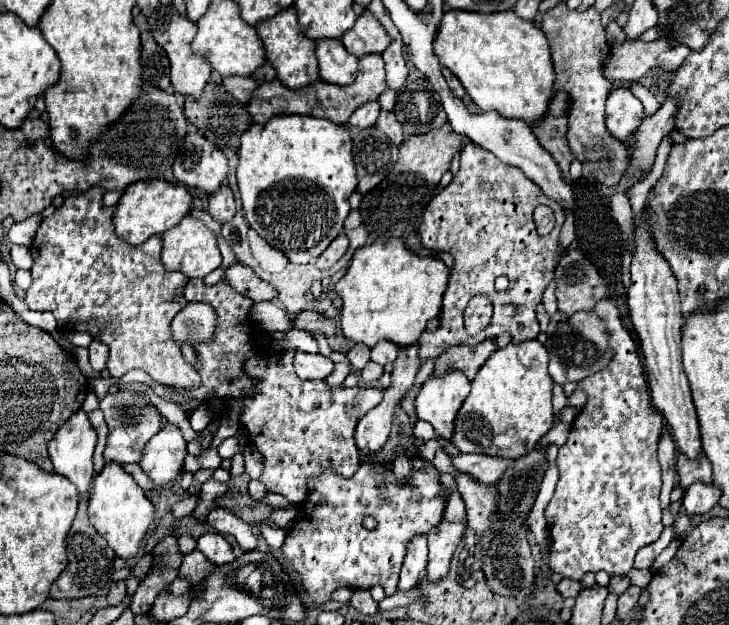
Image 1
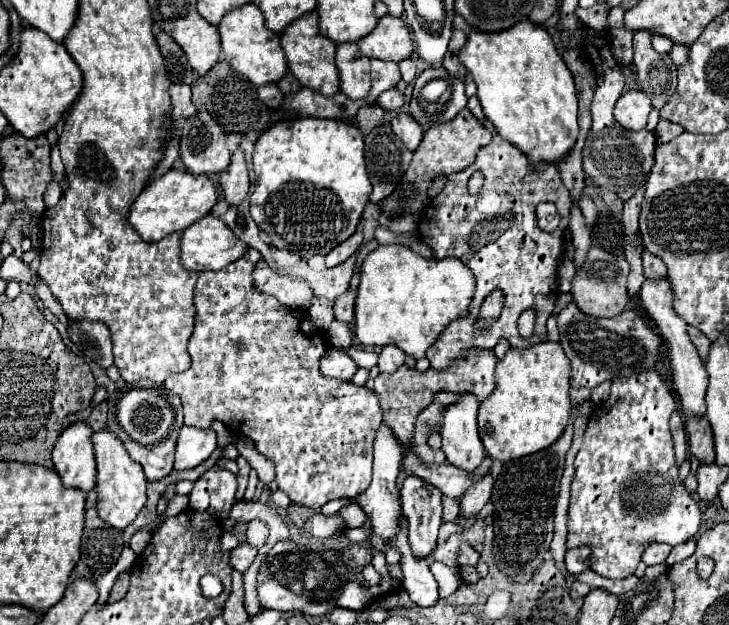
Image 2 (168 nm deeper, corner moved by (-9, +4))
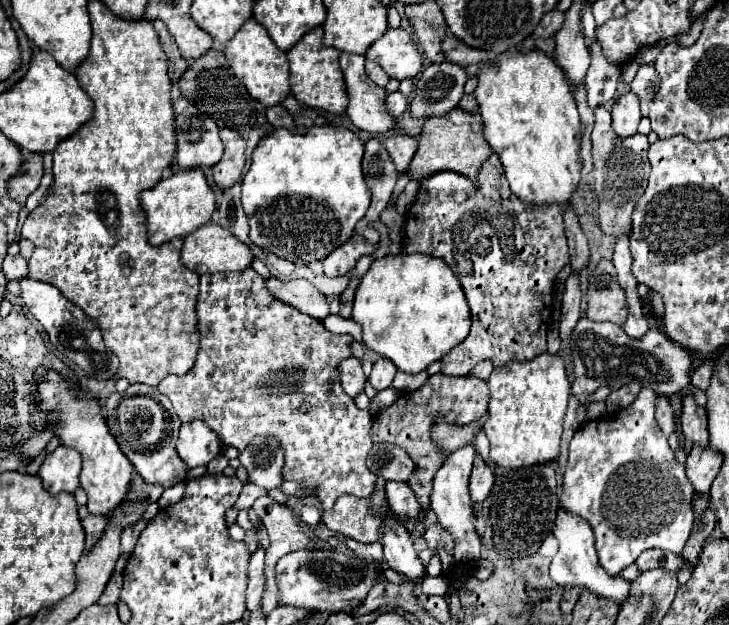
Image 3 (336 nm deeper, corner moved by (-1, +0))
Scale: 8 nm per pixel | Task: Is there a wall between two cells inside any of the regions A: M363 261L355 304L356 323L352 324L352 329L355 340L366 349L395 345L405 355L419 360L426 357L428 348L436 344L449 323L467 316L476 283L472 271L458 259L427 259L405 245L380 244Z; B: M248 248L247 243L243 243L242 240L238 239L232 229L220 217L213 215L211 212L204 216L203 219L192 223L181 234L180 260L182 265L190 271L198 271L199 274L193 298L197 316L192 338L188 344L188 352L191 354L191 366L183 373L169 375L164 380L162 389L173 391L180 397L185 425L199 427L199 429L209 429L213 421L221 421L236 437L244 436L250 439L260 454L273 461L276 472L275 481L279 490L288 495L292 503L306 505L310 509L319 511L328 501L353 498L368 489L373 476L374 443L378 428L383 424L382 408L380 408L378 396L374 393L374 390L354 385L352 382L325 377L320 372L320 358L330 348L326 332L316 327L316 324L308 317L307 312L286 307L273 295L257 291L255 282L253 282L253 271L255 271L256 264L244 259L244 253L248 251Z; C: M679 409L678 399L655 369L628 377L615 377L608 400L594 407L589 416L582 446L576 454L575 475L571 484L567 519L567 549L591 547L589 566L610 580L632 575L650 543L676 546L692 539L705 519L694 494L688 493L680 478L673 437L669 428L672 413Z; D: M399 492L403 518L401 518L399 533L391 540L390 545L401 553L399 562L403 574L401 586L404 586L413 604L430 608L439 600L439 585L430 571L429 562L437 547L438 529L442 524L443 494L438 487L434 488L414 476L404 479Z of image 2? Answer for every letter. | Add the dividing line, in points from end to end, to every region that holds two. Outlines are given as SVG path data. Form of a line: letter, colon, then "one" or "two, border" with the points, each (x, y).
A: one
B: two, border (243, 258), (240, 257), (222, 268), (201, 270), (198, 273)
C: one
D: two, border (403, 518), (407, 523), (407, 542), (411, 551), (420, 560), (423, 558), (429, 559)

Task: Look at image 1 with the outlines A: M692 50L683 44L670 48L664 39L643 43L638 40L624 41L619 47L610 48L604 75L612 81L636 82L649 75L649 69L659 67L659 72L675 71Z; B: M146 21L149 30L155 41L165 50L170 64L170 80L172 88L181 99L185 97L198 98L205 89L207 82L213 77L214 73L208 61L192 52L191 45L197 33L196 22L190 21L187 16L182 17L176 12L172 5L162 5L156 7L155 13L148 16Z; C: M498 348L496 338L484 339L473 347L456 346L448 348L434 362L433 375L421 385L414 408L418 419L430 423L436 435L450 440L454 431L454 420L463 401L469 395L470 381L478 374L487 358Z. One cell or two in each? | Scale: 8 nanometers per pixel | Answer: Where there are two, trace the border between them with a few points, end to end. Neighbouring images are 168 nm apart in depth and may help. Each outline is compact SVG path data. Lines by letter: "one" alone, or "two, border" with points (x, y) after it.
A: one
B: one
C: two, border (433, 374), (440, 375), (453, 368), (460, 370), (469, 381)

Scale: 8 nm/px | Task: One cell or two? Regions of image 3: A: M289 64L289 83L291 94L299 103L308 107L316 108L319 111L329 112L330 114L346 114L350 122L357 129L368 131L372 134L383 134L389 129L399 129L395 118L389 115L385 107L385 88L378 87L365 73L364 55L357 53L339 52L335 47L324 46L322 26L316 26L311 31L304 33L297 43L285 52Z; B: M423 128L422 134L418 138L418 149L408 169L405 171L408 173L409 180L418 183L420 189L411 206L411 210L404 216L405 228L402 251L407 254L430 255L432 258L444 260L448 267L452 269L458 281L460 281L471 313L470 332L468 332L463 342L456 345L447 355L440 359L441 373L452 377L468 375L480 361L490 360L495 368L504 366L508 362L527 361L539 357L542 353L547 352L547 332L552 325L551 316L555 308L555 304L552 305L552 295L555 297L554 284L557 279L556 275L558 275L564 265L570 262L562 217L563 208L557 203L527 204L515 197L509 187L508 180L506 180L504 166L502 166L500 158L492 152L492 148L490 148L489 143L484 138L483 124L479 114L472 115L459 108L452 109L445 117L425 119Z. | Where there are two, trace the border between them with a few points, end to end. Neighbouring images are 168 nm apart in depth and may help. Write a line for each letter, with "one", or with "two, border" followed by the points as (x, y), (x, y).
A: two, border (340, 52), (338, 64), (347, 97), (345, 112)
B: two, border (492, 153), (480, 164), (473, 178), (455, 170), (442, 170), (419, 184)

